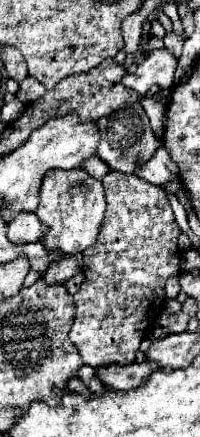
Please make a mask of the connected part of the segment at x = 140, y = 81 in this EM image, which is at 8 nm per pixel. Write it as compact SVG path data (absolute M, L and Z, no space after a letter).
M155 50L145 58L143 64L137 66L133 74L127 74L123 78L123 86L139 92L139 96L145 96L151 90L151 86L169 90L175 84L173 82L175 68L177 68L177 60L167 50Z

